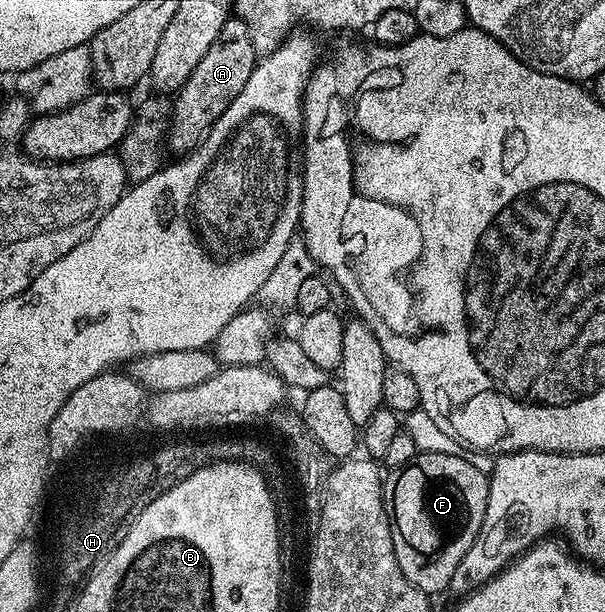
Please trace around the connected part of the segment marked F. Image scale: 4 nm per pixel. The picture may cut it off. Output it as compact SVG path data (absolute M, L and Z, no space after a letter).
M420 451L410 462L386 477L385 499L397 566L401 566L401 574L405 574L405 578L417 586L417 590L436 594L443 591L446 593L450 589L453 570L461 566L461 558L469 554L469 546L473 546L479 531L483 529L488 498L489 476L477 470L466 455Z

